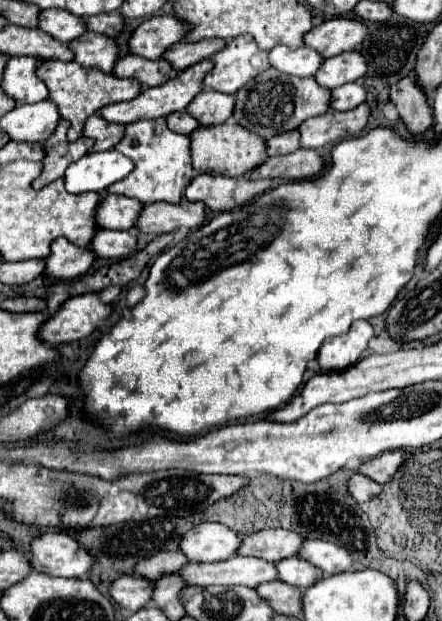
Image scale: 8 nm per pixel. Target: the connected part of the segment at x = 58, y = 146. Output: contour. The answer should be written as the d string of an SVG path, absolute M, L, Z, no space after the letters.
M62 119L60 125L58 125L58 129L44 143L44 151L46 151L44 171L34 181L34 189L42 189L48 183L52 183L54 179L62 177L70 163L80 159L87 153L89 146L84 138L80 138L74 142L68 141L68 127L70 127L70 123L66 119Z

